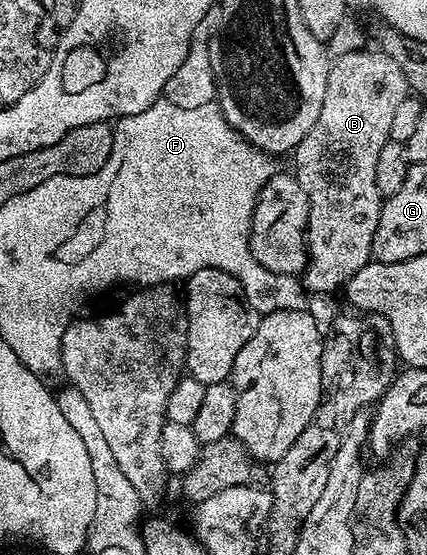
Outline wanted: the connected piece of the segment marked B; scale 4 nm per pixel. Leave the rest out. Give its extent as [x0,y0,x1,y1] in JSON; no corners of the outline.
[295,47,410,294]

